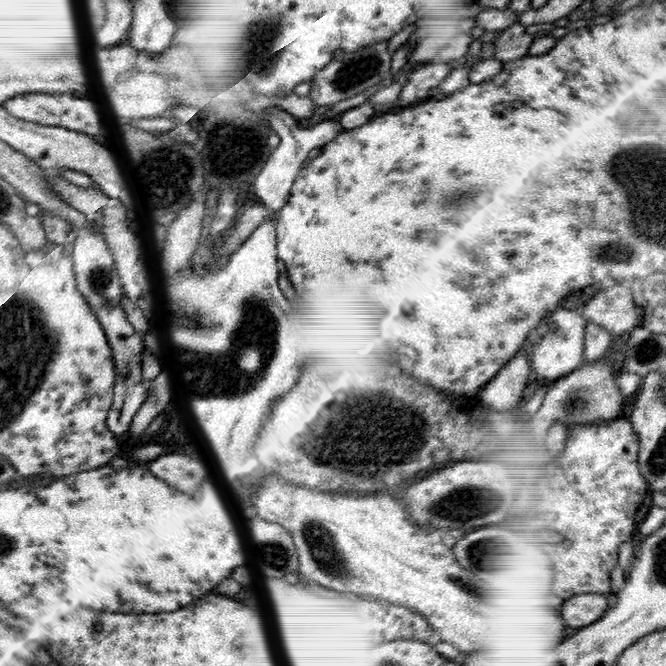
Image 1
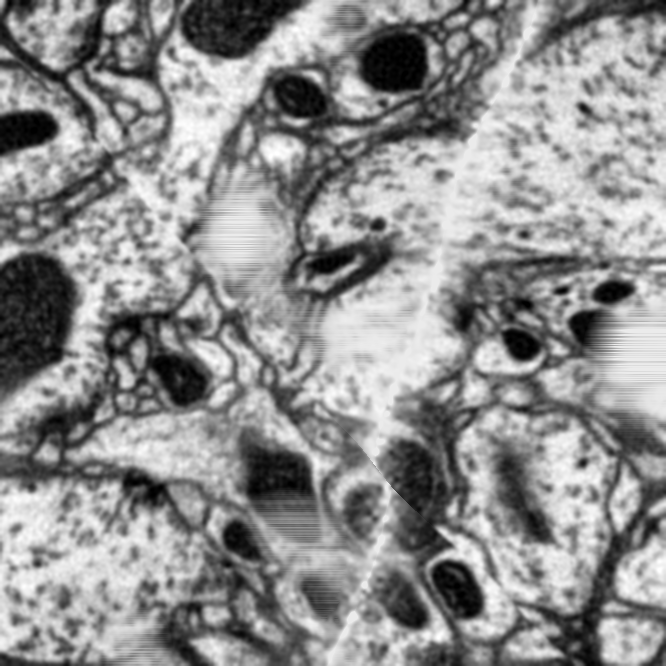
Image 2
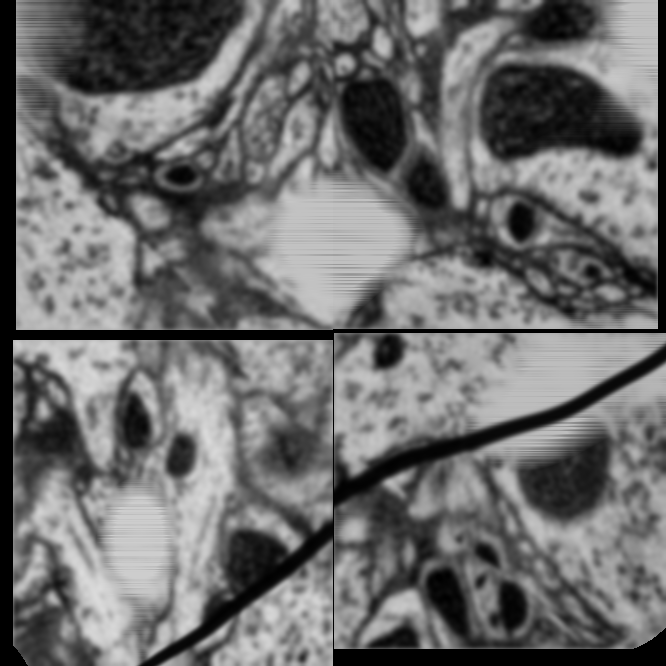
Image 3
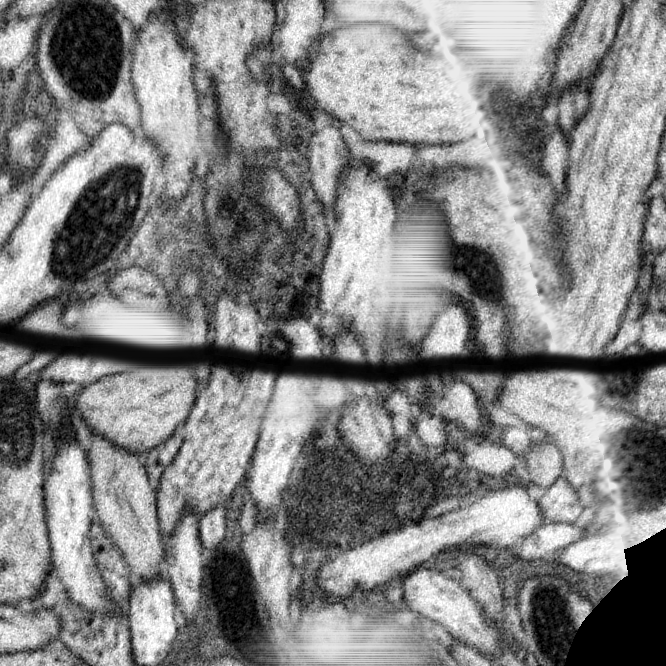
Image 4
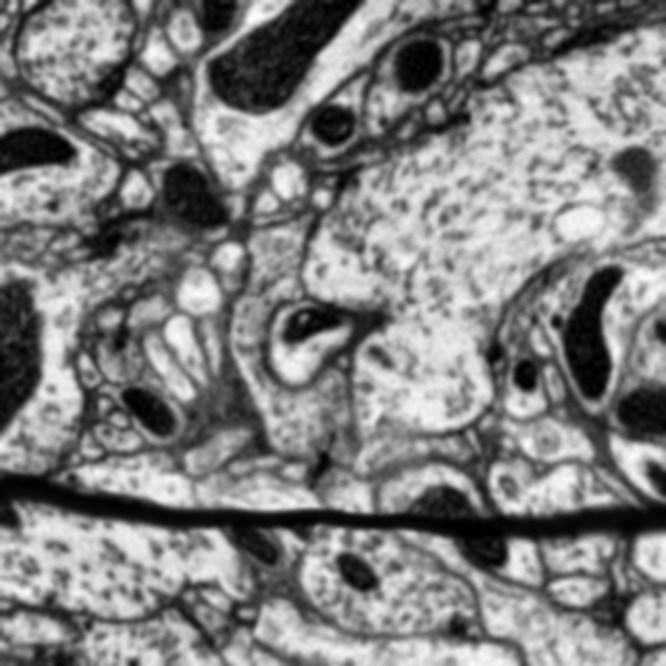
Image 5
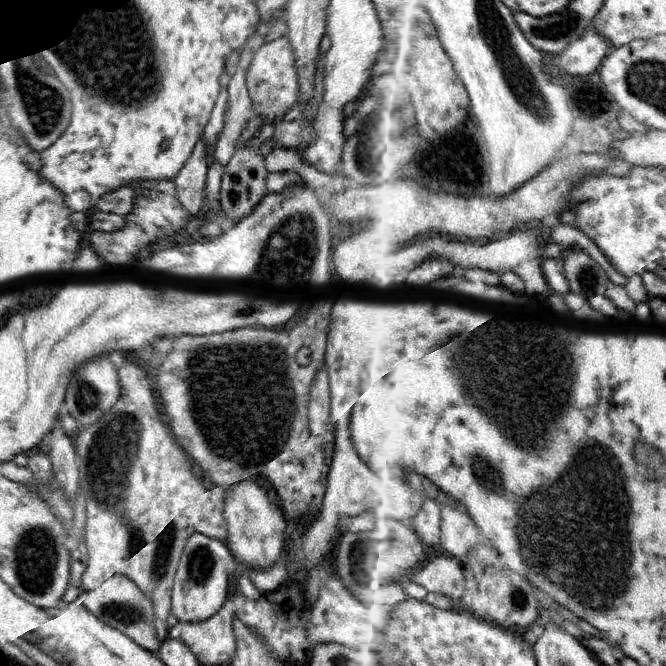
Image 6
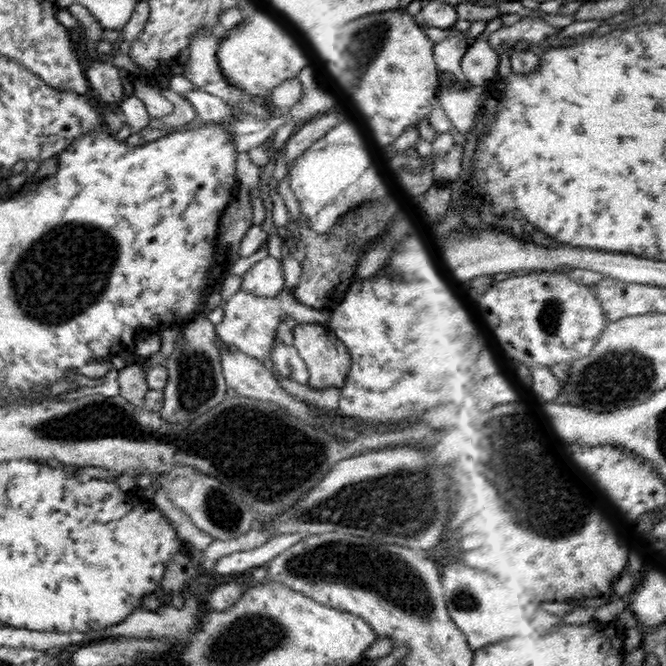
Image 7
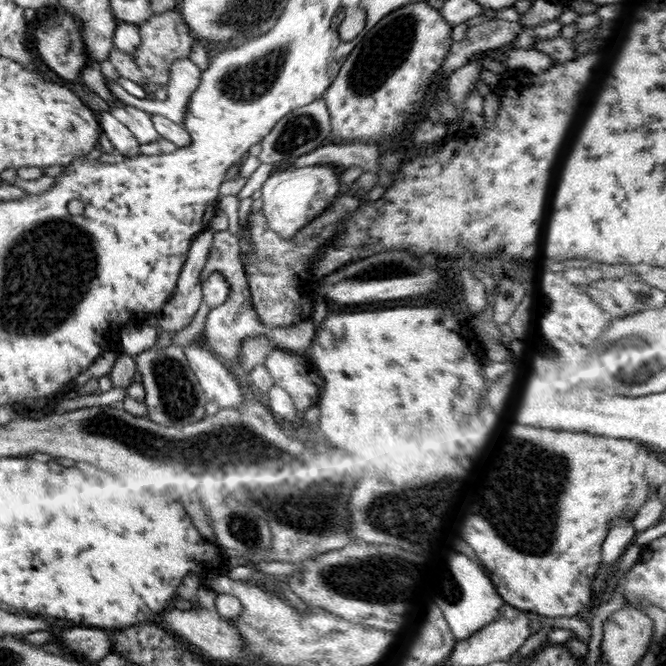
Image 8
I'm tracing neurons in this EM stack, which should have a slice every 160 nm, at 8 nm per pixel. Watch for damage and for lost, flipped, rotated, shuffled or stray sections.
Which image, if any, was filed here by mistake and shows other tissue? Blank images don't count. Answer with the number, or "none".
4

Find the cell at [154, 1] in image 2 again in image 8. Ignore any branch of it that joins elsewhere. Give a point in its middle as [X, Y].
[185, 74]

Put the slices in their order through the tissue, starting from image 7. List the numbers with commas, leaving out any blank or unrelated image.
7, 8, 2, 5, 3, 1, 6

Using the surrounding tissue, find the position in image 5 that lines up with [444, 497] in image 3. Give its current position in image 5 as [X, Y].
[598, 346]

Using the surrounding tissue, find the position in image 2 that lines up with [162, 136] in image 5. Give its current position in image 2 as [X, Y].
[139, 91]

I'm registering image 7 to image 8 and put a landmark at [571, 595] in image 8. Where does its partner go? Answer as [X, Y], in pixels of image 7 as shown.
[603, 576]

